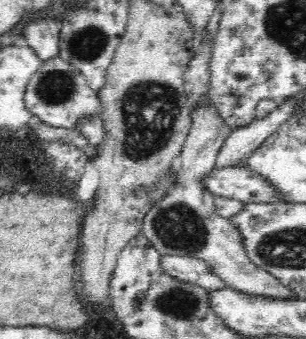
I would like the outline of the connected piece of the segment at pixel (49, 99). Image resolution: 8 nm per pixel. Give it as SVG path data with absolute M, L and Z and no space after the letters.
M60 57L44 60L39 70L33 73L25 89L24 101L35 120L40 120L50 127L74 130L80 118L89 115L99 117L104 105L98 92L89 86L86 78Z

